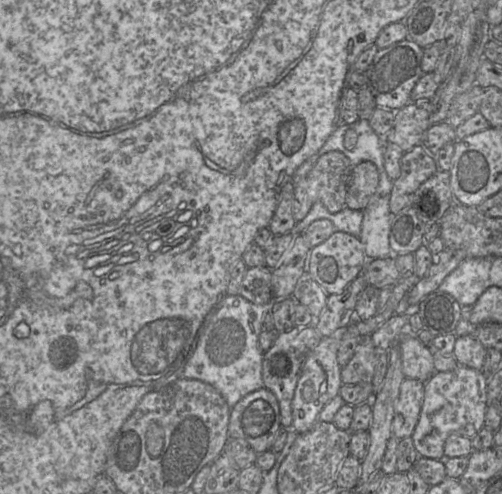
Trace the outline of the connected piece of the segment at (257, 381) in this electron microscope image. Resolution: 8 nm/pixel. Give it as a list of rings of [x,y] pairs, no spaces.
[[[226,295],[207,315],[205,318],[199,332],[198,332],[198,340],[197,343],[192,350],[190,356],[188,357],[187,361],[184,364],[182,377],[186,379],[197,379],[202,382],[208,383],[215,387],[223,396],[227,404],[230,408],[232,408],[239,400],[241,400],[245,395],[258,390],[264,387],[263,380],[262,380],[262,360],[263,360],[263,351],[260,349],[258,344],[259,335],[263,330],[263,316],[267,311],[271,310],[271,303],[266,303],[262,305],[254,304],[249,302],[241,295]]]

